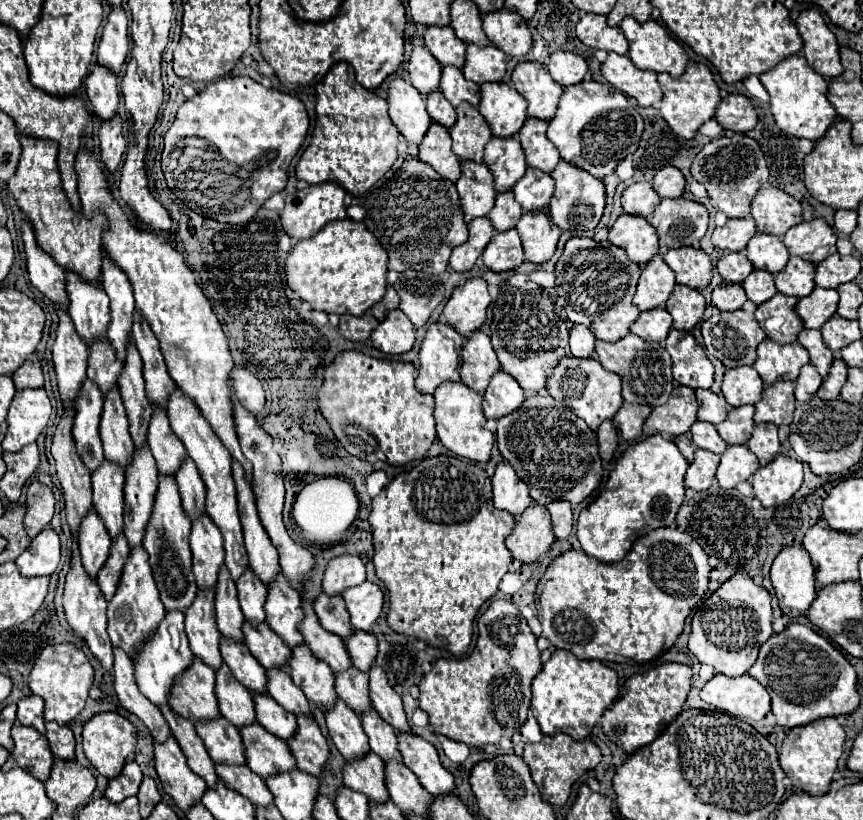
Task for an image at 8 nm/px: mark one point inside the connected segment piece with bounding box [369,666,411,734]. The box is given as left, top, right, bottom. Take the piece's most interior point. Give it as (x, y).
(386, 701)

